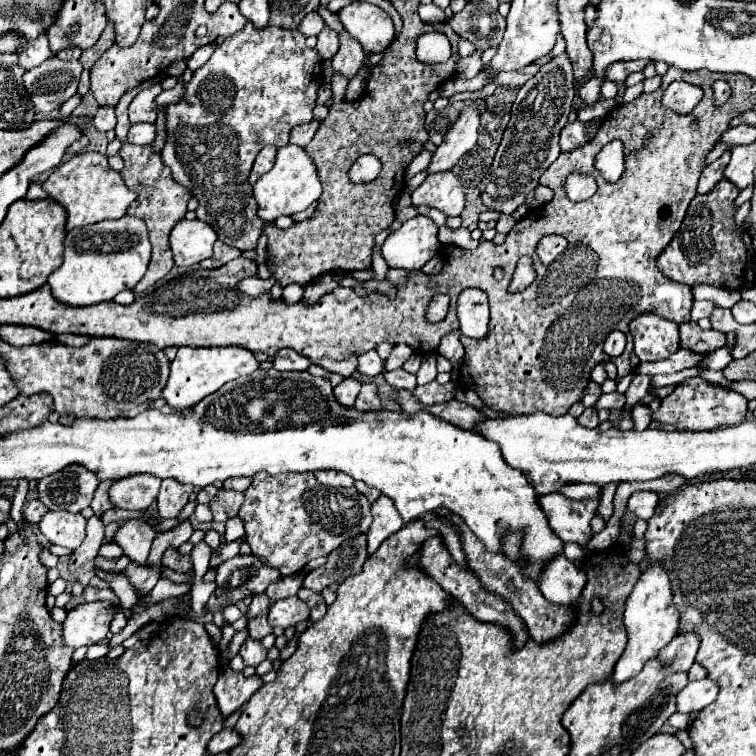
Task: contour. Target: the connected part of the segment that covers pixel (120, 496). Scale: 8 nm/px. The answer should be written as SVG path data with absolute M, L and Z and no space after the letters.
M132 475L126 479L118 479L108 493L114 507L144 511L156 501L160 483L162 481L154 479L154 475Z

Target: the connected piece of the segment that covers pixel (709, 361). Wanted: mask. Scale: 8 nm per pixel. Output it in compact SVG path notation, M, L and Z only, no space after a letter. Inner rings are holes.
M728 335L726 345L722 345L720 349L712 351L710 355L702 357L700 365L712 370L723 370L732 360L732 349L734 349L734 335Z

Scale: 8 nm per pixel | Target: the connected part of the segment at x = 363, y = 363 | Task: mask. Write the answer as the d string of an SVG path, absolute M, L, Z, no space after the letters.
M372 349L372 351L366 351L366 353L360 355L358 369L360 369L364 375L374 377L374 375L378 375L378 373L384 371L384 361L378 357L376 349Z

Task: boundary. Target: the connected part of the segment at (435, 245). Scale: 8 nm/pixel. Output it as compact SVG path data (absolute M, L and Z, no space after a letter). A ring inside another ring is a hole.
M416 215L402 223L398 231L392 231L384 245L382 257L390 267L422 269L442 249L438 241L438 227L430 217Z

